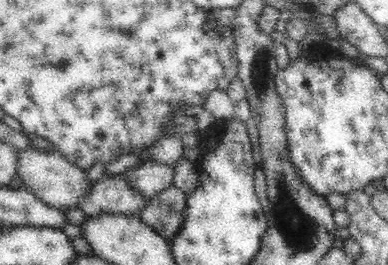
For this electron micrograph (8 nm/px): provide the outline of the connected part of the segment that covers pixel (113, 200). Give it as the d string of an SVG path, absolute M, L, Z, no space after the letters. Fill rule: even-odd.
M121 175L105 176L93 182L90 193L82 198L81 208L88 217L100 214L137 215L145 208L150 197L139 194Z

